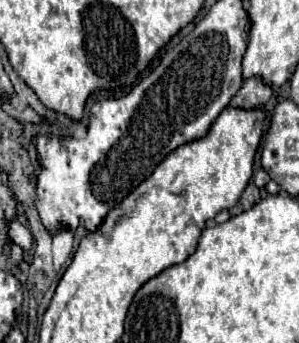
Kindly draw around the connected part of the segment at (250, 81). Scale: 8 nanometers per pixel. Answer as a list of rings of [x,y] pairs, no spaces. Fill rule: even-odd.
[[[251,76],[243,82],[239,92],[231,98],[231,106],[241,106],[241,108],[257,108],[269,102],[273,94],[273,88],[265,84],[259,76]]]

